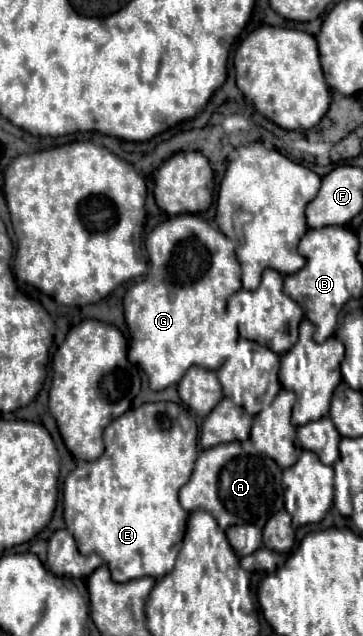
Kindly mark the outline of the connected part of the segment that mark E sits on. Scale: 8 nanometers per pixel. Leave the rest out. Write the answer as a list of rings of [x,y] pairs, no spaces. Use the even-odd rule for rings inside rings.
[[[155,402],[131,408],[113,420],[103,434],[105,454],[93,462],[81,462],[69,472],[63,484],[63,518],[73,534],[79,552],[99,554],[111,568],[115,582],[127,582],[141,576],[163,578],[174,568],[183,542],[187,512],[177,500],[177,492],[187,484],[197,458],[195,418],[175,402]]]

